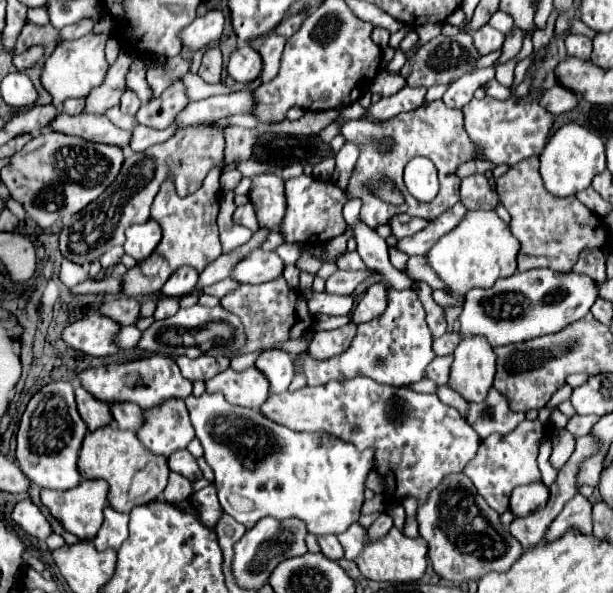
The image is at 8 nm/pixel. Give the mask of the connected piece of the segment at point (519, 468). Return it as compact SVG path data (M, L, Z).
M526 419L508 435L492 435L480 443L476 457L464 467L464 473L474 481L478 493L494 511L498 513L508 511L508 497L514 487L540 481L536 457L538 457L540 437L544 437L544 429L546 425L542 425L540 421Z

